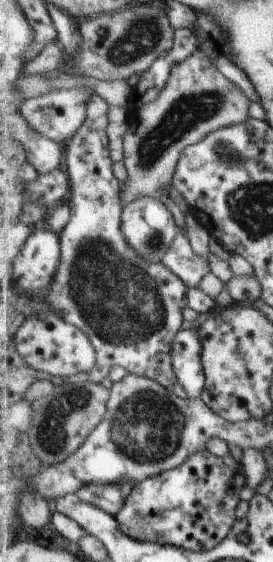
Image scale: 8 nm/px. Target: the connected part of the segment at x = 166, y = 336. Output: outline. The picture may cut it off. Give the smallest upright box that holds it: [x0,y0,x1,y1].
[45,93,188,390]

